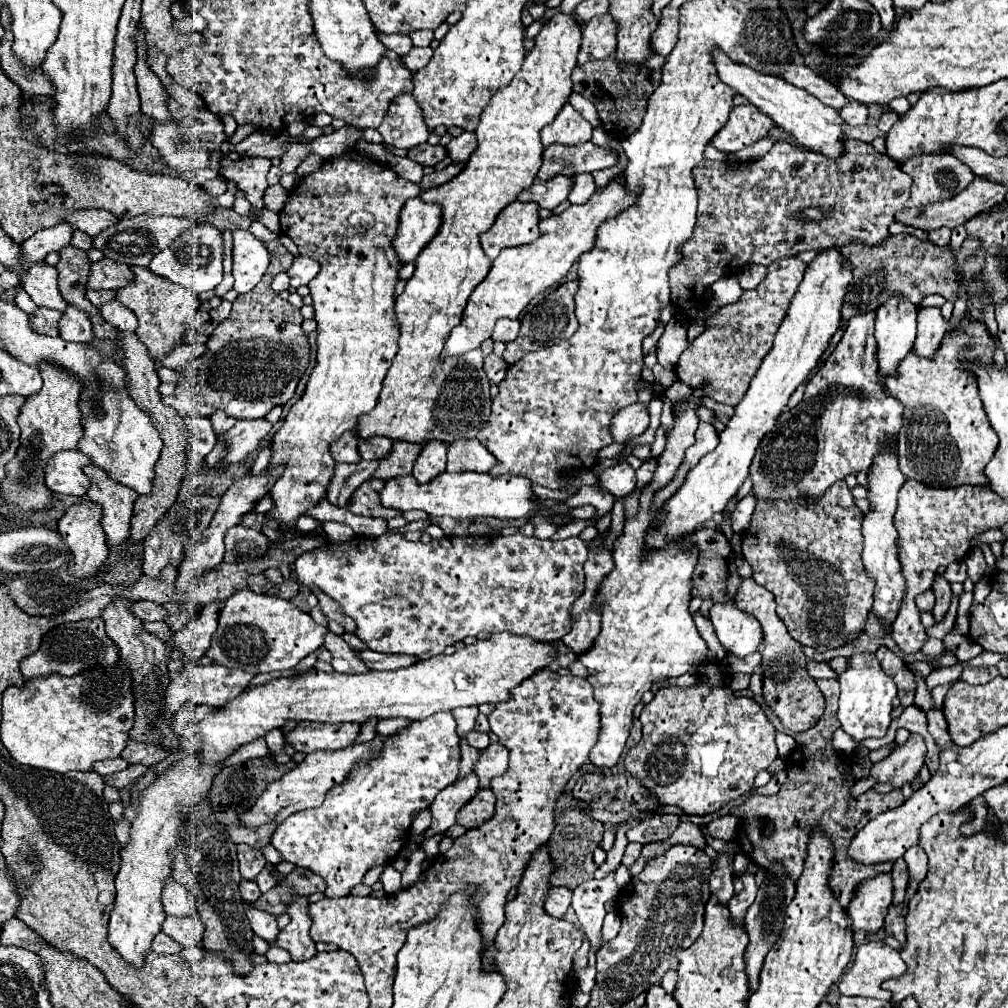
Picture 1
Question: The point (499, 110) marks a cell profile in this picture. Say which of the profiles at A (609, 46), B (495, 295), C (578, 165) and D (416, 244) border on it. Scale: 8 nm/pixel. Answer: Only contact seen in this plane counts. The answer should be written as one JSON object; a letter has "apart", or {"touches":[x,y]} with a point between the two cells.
{"A":{"touches":[579,46]},"B":{"touches":[461,318]},"C":{"touches":[540,161]},"D":{"touches":[440,223]}}

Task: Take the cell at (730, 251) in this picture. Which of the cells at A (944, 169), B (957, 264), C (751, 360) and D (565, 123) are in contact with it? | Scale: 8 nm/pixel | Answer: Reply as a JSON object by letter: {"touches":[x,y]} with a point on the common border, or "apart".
{"A":{"touches":[910,182]},"B":{"touches":[865,242]},"C":{"touches":[779,258]},"D":"apart"}

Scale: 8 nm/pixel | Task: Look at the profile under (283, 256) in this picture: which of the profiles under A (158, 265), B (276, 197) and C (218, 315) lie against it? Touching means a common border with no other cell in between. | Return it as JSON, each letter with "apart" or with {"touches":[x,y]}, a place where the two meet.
{"A":"apart","B":"apart","C":{"touches":[228,315]}}

